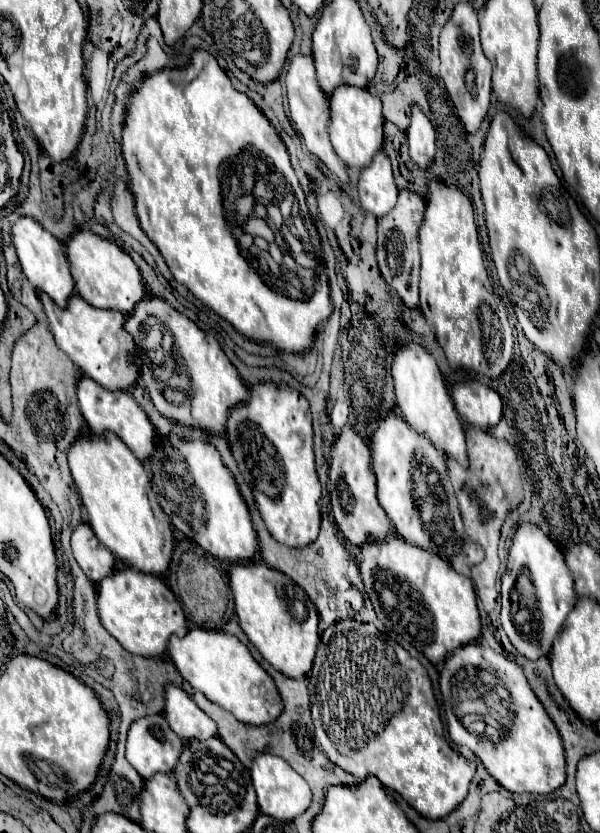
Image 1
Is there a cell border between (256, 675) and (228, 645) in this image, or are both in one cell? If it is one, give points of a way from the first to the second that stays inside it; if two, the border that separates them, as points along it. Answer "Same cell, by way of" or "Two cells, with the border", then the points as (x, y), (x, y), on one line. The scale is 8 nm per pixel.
Same cell, by way of (241, 658)

